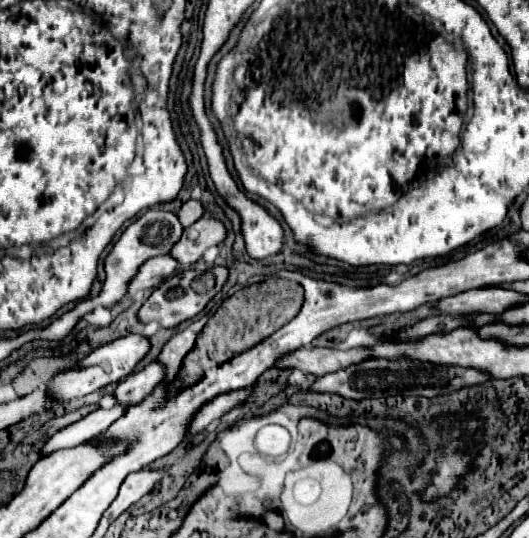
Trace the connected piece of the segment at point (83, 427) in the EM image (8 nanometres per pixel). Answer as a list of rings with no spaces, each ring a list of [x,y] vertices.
[[[113,406],[113,408],[99,408],[95,412],[91,412],[89,416],[85,416],[83,420],[59,430],[53,438],[47,440],[47,444],[43,446],[43,454],[51,454],[53,450],[61,450],[61,448],[73,448],[85,440],[91,440],[95,436],[99,436],[101,432],[105,432],[117,418],[121,418],[121,414],[125,414],[129,406]]]

